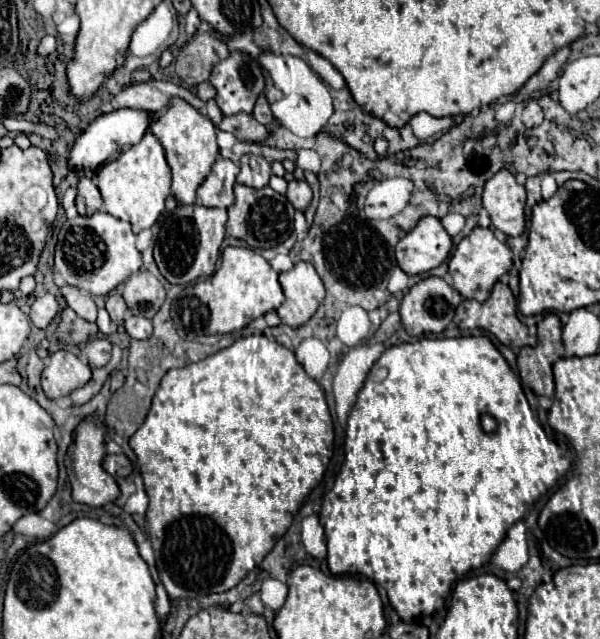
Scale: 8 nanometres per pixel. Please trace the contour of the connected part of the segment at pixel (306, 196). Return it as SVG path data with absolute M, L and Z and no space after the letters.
M291 180L287 186L287 200L293 204L295 210L305 212L311 204L311 188L305 180Z

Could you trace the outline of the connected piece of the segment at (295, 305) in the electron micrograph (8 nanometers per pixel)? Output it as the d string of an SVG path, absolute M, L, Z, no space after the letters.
M297 262L289 272L281 272L279 284L285 302L277 308L277 314L283 324L293 328L305 324L325 298L323 282L309 262Z

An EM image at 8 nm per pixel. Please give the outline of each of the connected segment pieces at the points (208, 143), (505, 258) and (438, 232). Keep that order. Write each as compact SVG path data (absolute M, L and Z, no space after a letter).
M175 98L171 102L169 110L151 126L151 132L161 142L161 146L165 148L167 164L169 164L171 176L173 176L171 190L175 194L175 200L179 204L195 204L197 202L197 188L209 176L211 166L219 154L213 122L209 118L201 116L187 102Z
M473 228L473 232L461 240L457 250L453 252L449 260L449 274L453 276L453 288L467 300L479 300L485 302L489 298L489 292L493 290L493 284L509 272L513 266L513 254L511 248L497 240L491 228Z
M425 216L405 238L397 242L395 258L403 272L423 274L443 264L451 248L451 236L443 228L441 220L435 216Z

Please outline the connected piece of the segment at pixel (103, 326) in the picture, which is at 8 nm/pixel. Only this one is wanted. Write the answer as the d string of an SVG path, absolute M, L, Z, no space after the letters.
M95 296L95 300L99 304L99 316L97 316L97 322L95 322L97 328L99 328L99 332L103 336L109 336L109 334L117 332L117 324L113 324L113 320L109 318L109 314L107 314L107 310L103 306L103 296Z

